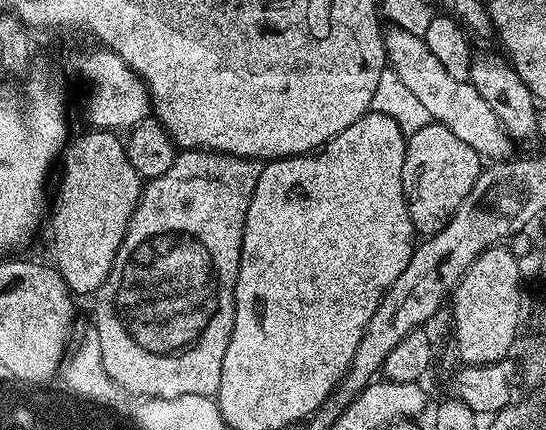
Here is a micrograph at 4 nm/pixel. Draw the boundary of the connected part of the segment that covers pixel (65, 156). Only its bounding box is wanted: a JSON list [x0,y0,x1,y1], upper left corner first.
[51,129,145,297]

